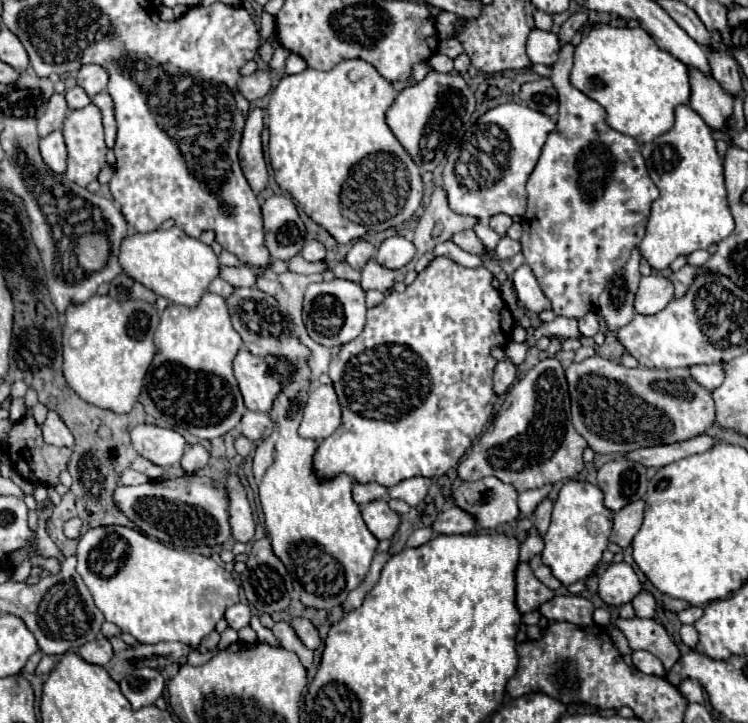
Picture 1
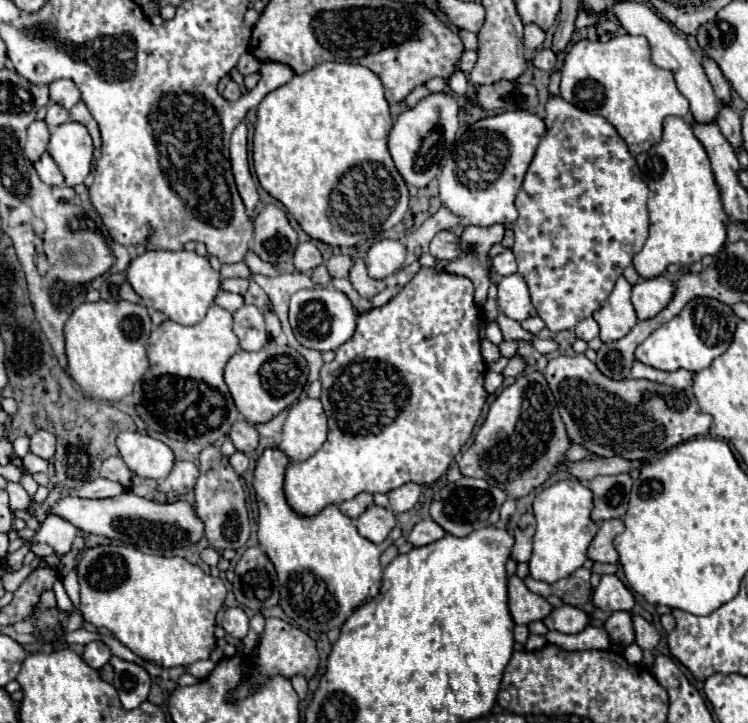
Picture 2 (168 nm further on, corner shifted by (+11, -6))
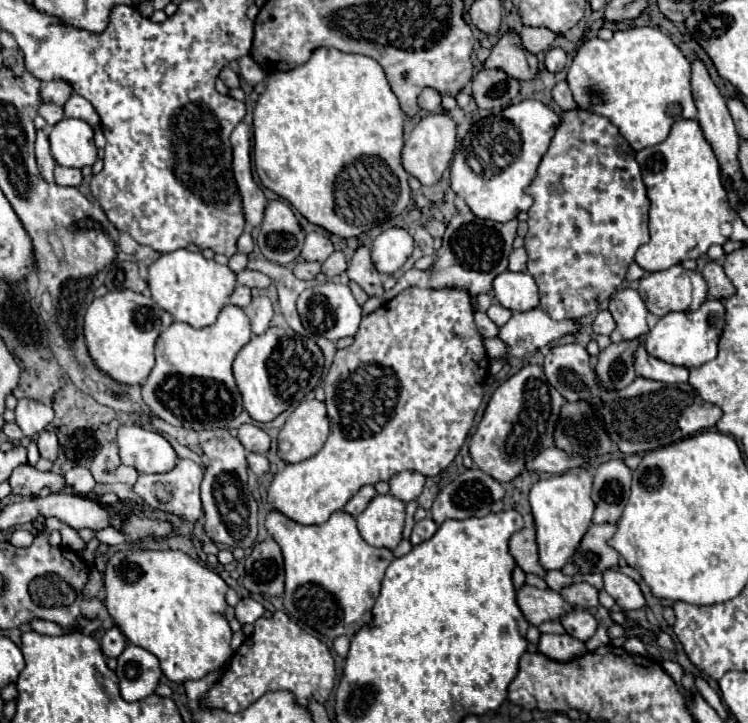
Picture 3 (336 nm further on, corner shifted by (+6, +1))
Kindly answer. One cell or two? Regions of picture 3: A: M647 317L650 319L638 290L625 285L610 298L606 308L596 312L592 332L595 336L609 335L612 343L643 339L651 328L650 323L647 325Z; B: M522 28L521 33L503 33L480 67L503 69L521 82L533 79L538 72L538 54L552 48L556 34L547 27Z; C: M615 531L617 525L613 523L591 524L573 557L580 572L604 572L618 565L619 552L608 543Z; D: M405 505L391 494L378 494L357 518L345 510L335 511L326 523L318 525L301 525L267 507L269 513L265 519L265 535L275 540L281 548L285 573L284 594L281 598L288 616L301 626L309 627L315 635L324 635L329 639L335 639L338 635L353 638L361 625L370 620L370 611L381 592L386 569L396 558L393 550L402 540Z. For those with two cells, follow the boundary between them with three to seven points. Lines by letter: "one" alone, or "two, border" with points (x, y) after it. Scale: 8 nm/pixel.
A: two, border (606, 308), (615, 324), (610, 335)
B: two, border (519, 33), (522, 44), (537, 56)
C: one
D: two, border (356, 518), (358, 532), (370, 544), (384, 546), (392, 550)

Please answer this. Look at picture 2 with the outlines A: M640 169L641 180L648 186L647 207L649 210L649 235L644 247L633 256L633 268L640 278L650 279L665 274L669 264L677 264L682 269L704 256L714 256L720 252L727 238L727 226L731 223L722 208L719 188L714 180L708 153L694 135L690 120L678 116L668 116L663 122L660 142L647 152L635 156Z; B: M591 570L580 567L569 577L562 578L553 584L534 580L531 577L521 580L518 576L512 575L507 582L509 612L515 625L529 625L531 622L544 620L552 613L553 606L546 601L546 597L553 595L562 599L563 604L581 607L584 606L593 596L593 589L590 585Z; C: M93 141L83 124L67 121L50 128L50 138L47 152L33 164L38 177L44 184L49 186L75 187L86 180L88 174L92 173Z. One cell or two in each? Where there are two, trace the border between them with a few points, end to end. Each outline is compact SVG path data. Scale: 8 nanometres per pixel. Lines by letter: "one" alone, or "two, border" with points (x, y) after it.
A: one
B: two, border (523, 580), (531, 591), (545, 597)
C: two, border (47, 151), (62, 174), (65, 184)

